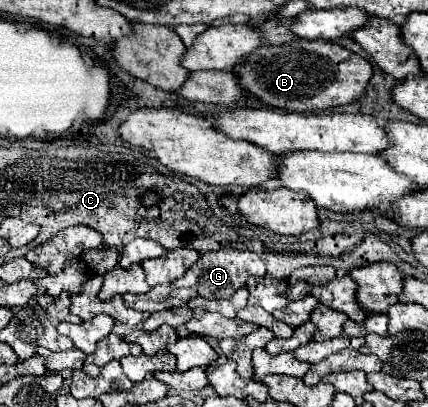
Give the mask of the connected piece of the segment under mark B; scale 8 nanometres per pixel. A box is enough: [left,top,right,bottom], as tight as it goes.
[236,39,374,113]

